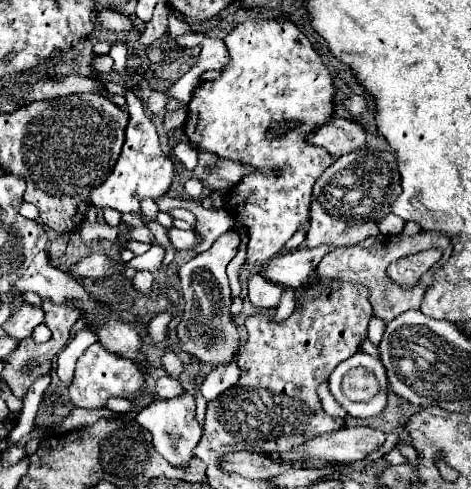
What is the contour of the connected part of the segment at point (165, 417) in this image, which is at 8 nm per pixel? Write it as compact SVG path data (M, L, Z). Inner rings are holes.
M185 392L177 398L157 400L151 406L147 406L145 410L141 410L141 414L135 420L151 432L155 450L163 458L167 458L171 464L183 466L193 458L193 450L201 440L201 424L195 420L195 398L193 398L193 394Z

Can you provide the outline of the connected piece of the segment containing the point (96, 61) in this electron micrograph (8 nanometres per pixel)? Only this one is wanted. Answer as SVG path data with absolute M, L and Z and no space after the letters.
M97 54L97 56L93 58L93 62L91 62L91 68L93 68L95 72L107 74L107 72L111 72L111 68L113 68L113 60L111 60L109 54Z

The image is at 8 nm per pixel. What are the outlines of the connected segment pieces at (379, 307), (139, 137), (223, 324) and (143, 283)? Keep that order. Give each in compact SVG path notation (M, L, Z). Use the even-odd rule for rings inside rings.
M421 230L415 236L407 236L407 234L383 236L383 234L377 234L377 236L365 238L363 242L357 242L353 246L343 246L343 248L333 250L331 254L327 254L319 262L319 268L317 270L319 270L321 278L325 278L325 280L327 278L329 280L335 280L335 278L339 278L339 280L351 280L351 282L357 282L357 284L363 284L365 288L369 288L369 302L373 306L373 314L379 316L379 318L383 318L385 322L391 322L395 316L403 314L405 310L419 308L421 298L423 298L425 290L431 284L433 270L425 272L415 286L400 286L394 284L395 282L391 281L387 276L387 266L391 262L399 260L399 258L411 256L411 254L415 254L419 250L425 250L425 248L441 248L441 250L447 250L449 244L451 244L451 240L449 240L449 236L445 232L425 232L425 230ZM391 294L395 296L395 300L387 300Z
M127 90L127 110L131 114L129 124L127 124L127 140L123 144L123 152L111 172L111 176L97 186L89 194L89 202L95 208L115 208L122 214L139 212L140 204L143 198L161 198L167 194L171 180L173 180L173 162L163 154L159 146L159 136L155 130L155 124L149 120L149 116L143 110L143 102Z
M229 230L221 234L207 252L201 252L197 254L197 258L191 258L177 272L185 300L183 320L177 328L181 350L195 356L203 364L219 366L219 362L231 362L231 358L235 358L239 350L239 330L235 328L233 316L229 312L231 290L225 274L225 266L235 256L237 246L239 246L239 234L235 230ZM209 290L211 290L211 300L209 300ZM213 292L215 292L215 300L213 300Z
M135 272L133 286L135 286L141 294L151 294L151 284L153 284L153 274L151 274L151 272Z

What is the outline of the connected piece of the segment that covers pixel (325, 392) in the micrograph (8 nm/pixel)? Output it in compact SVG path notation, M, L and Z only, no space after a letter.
M323 382L323 384L319 384L319 388L317 388L317 394L319 394L319 400L321 400L321 406L323 406L323 410L329 414L329 416L335 416L335 418L347 418L347 412L341 408L341 404L333 398L333 394L329 392L329 384L327 382Z

